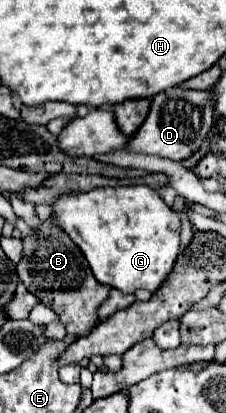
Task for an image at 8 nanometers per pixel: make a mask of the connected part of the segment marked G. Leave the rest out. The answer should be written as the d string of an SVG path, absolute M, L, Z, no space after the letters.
M149 185L71 191L59 195L51 209L53 223L83 251L95 279L123 293L133 293L139 287L153 293L179 255L179 215Z

